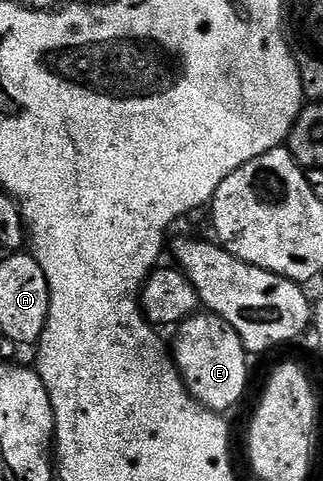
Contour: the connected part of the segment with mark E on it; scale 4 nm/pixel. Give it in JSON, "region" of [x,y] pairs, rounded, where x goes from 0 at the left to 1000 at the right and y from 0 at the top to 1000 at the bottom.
{"region":[[[619,647],[582,659],[539,686],[536,748],[579,809],[638,850],[703,854],[765,817],[765,748],[771,736],[746,696],[721,688],[697,663],[650,647]]]}

